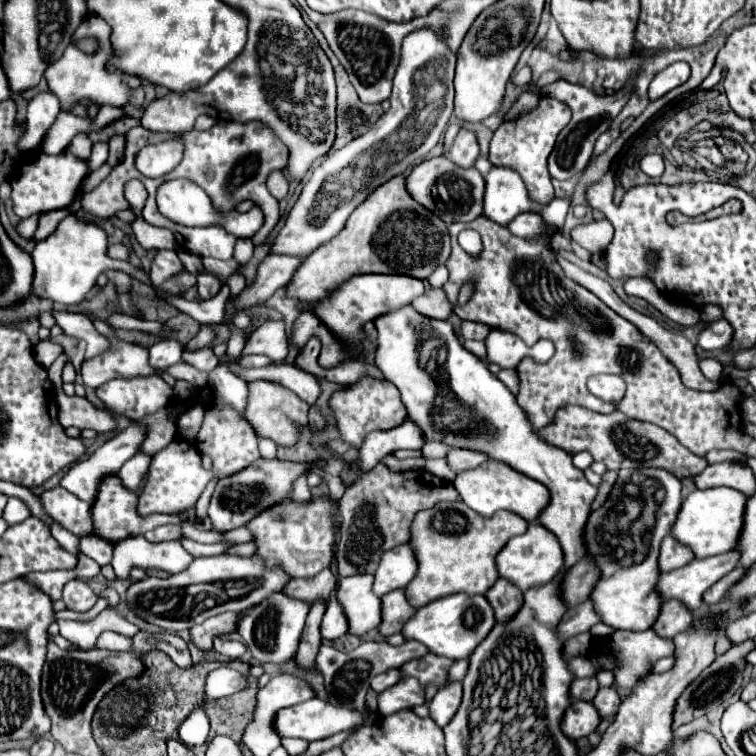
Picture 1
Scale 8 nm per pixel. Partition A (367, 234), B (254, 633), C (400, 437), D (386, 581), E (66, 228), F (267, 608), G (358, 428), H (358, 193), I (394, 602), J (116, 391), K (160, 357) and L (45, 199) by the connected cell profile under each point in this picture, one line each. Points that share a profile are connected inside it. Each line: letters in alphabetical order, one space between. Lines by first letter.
A
B F
C
D
E
G
H
I
J
K
L

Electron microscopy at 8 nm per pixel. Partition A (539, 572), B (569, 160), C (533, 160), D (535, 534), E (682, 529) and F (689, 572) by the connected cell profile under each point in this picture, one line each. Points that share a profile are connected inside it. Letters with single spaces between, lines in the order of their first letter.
A D
B
C
E
F

